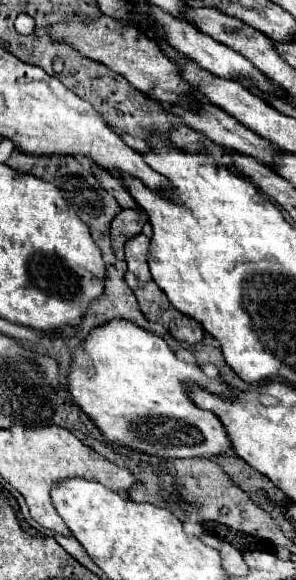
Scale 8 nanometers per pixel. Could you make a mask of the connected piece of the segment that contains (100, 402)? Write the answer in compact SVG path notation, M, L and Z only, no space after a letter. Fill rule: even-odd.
M121 319L91 329L73 353L67 377L73 403L111 443L161 459L217 457L233 451L221 421L211 411L193 405L185 393L185 381L193 381L219 395L231 393L221 377L211 379L197 365L179 361L159 335Z

